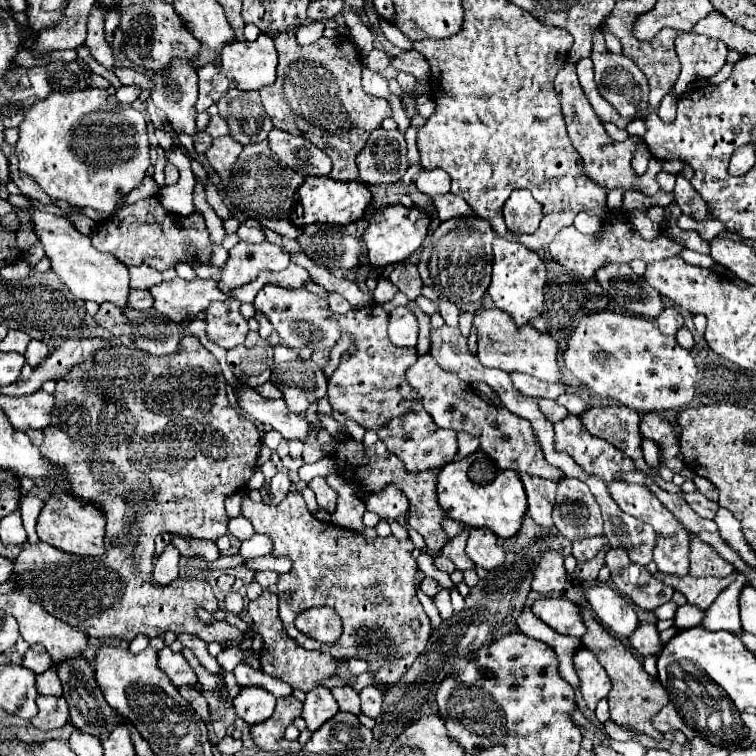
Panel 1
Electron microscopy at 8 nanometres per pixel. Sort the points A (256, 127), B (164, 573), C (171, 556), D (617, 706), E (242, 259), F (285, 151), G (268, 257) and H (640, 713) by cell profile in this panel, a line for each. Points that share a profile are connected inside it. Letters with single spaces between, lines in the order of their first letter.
A
B C
D H
E G
F

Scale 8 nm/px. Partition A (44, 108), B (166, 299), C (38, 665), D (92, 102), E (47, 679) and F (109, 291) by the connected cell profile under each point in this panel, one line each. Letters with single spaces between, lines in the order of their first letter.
A D
B
C
E
F

